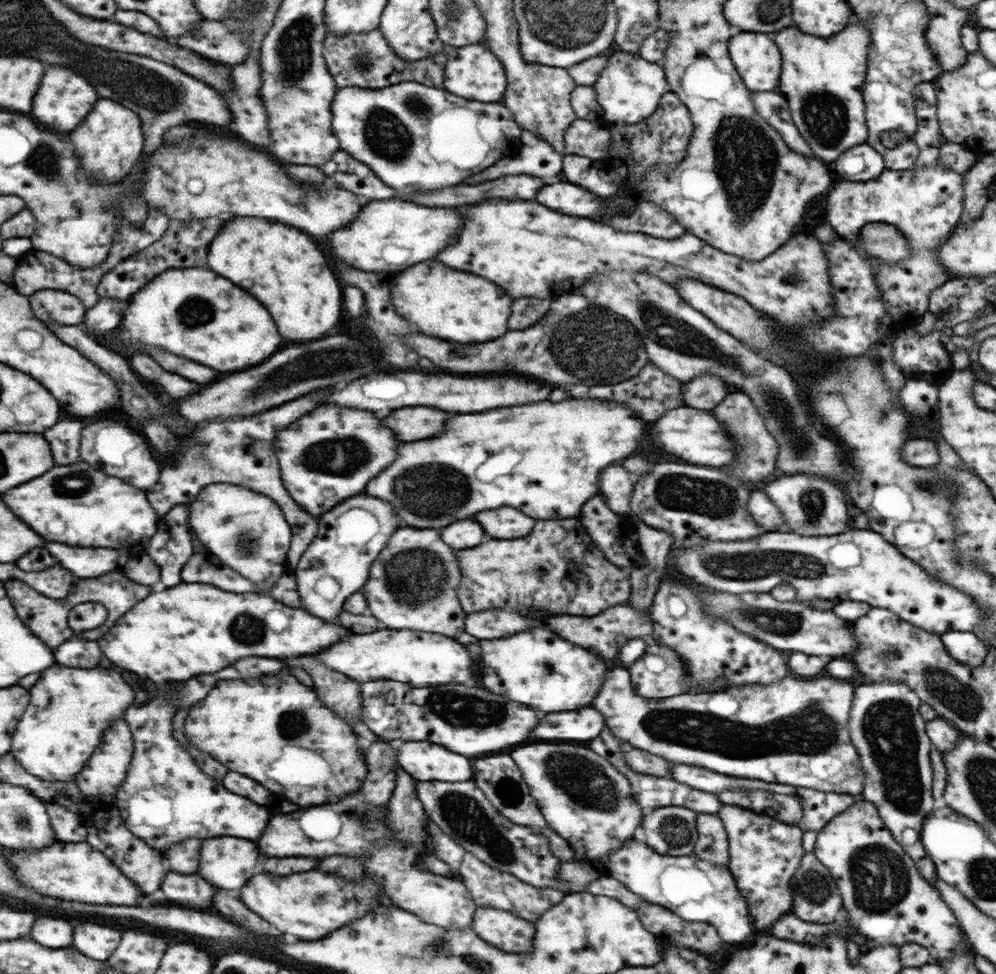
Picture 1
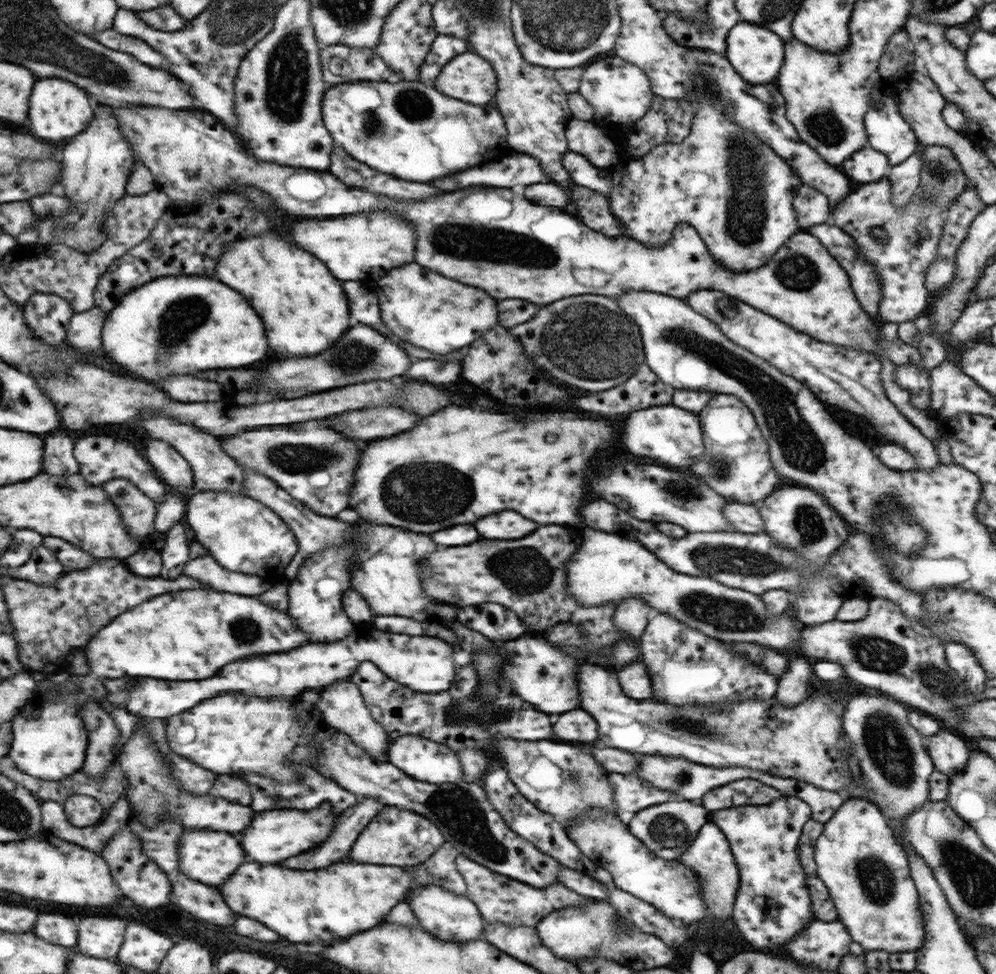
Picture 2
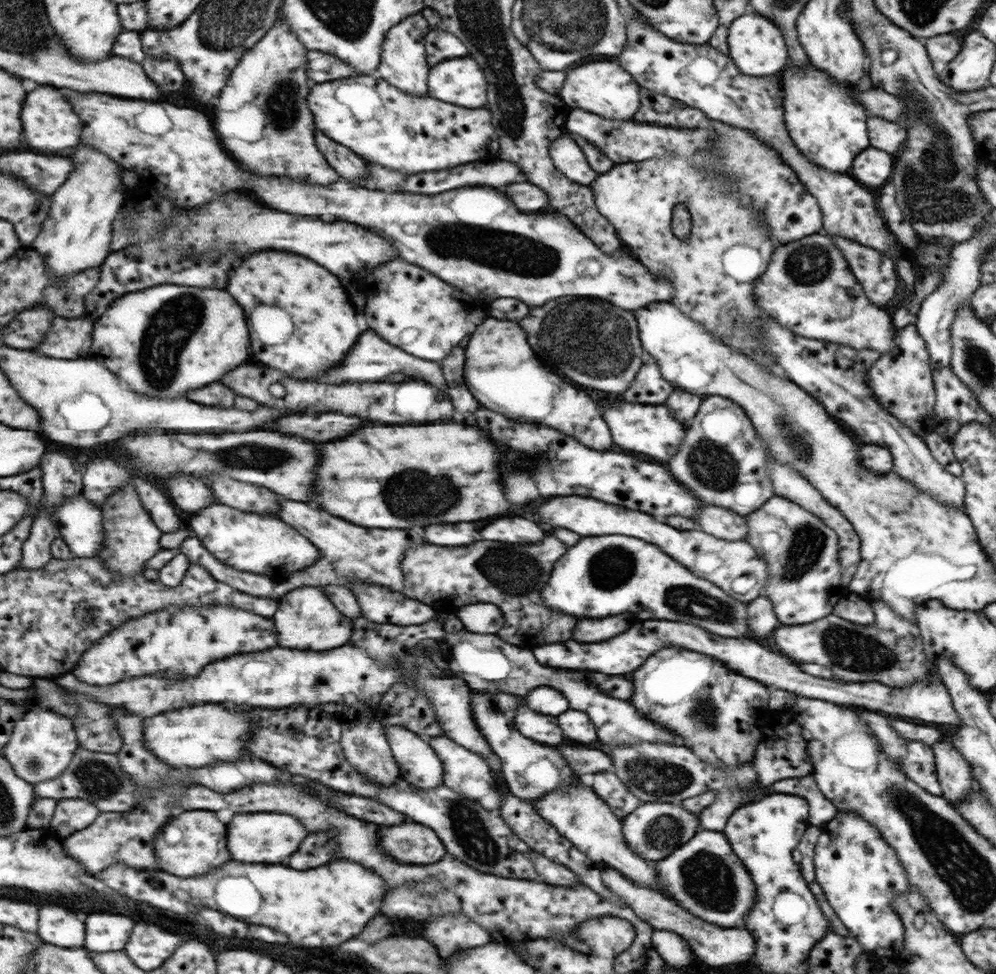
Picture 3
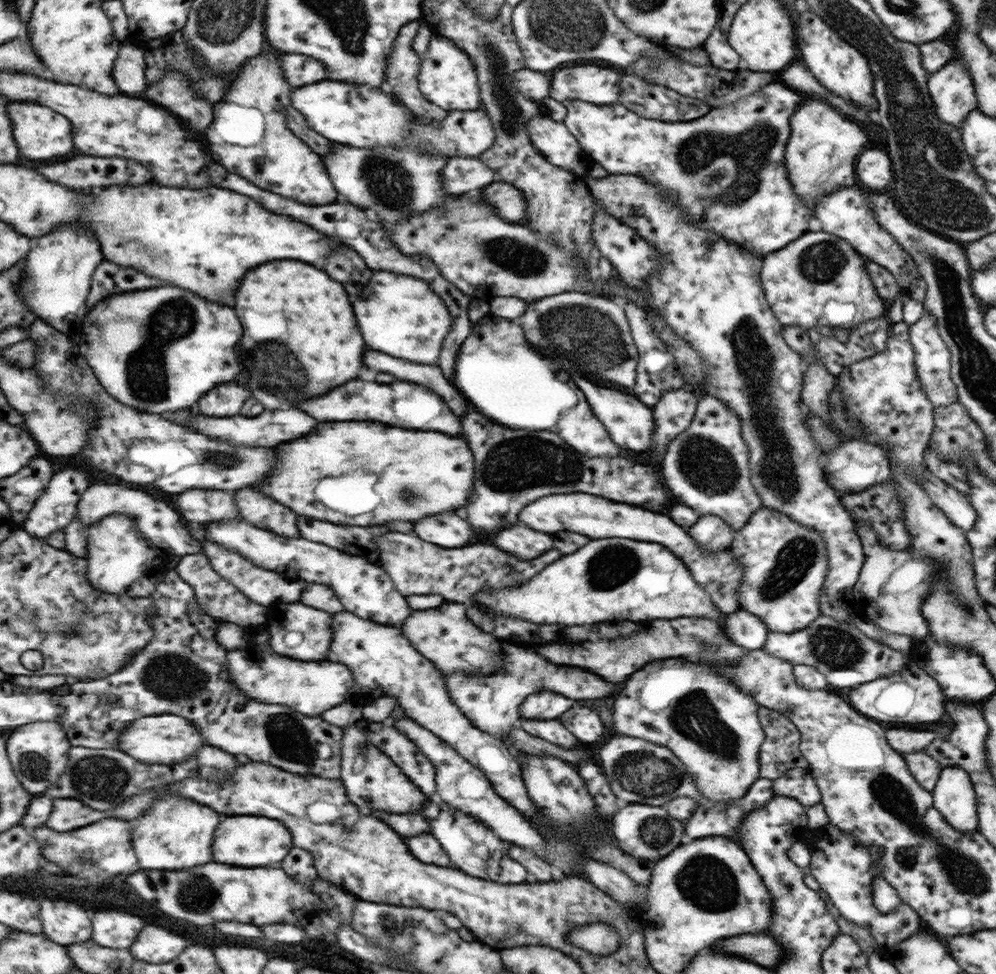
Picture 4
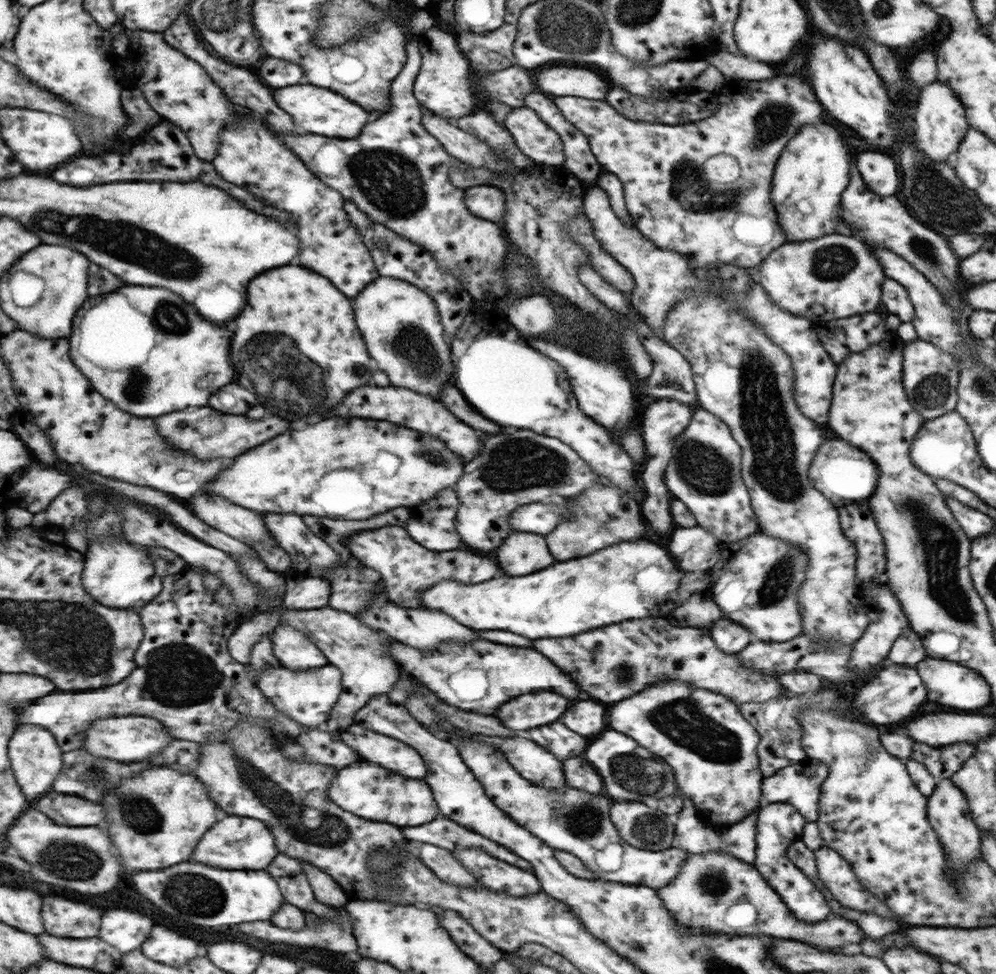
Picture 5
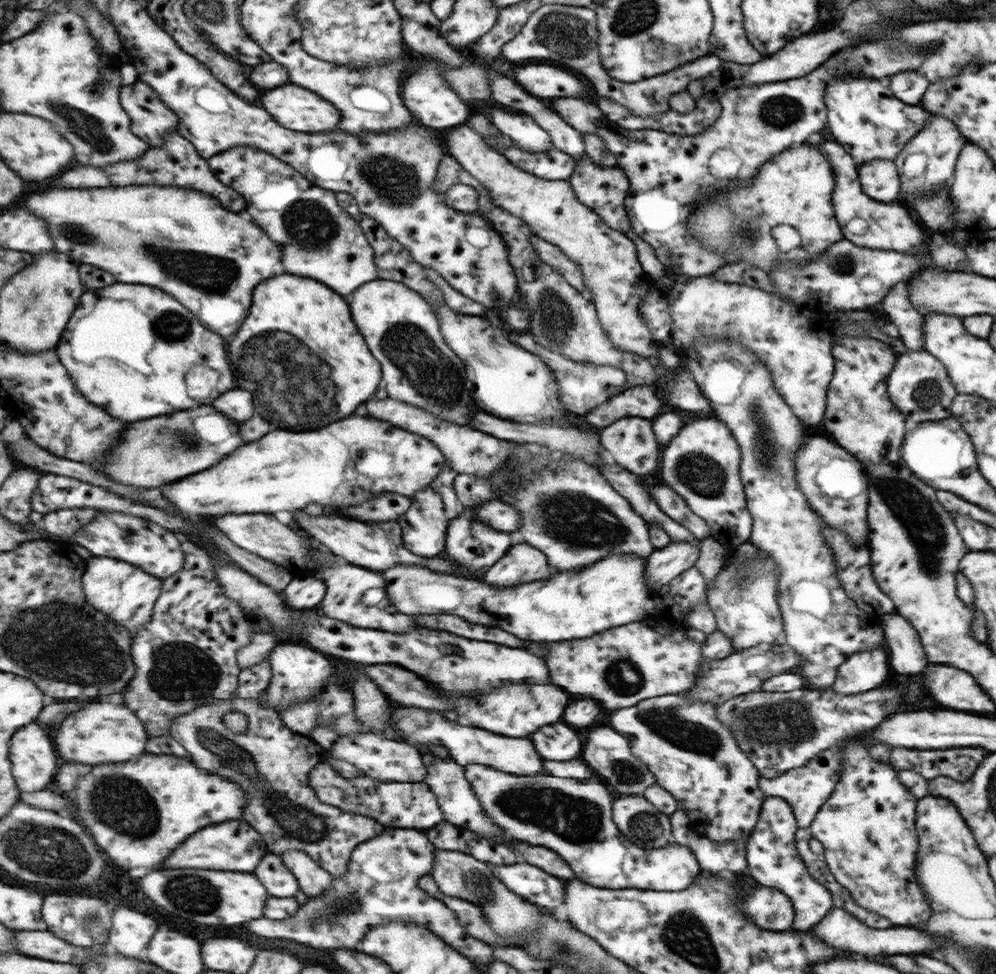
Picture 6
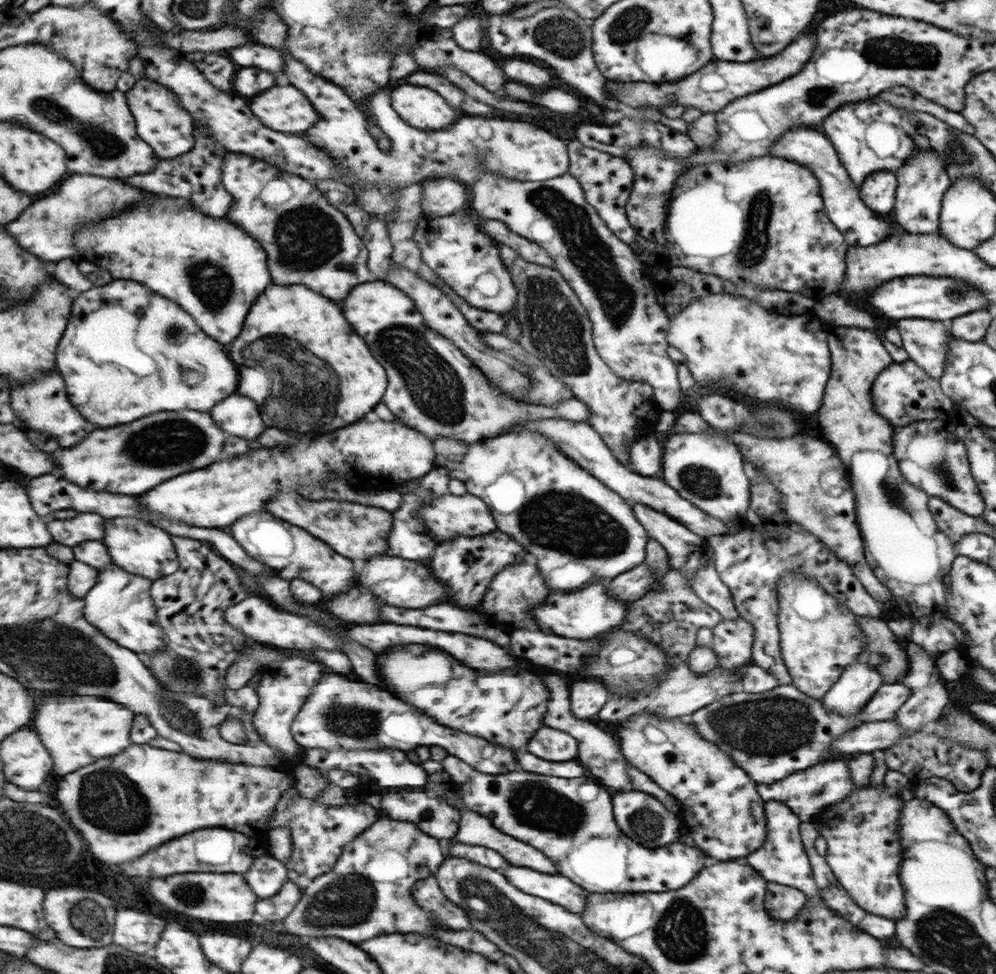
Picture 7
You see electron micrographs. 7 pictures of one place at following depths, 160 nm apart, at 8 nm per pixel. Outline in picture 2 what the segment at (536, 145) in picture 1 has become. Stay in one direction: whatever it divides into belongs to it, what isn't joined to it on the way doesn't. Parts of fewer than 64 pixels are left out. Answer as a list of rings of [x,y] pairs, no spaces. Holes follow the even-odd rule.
[[[513,153],[507,158],[494,163],[485,163],[479,168],[469,168],[463,172],[455,172],[451,176],[441,176],[441,180],[433,179],[430,184],[439,190],[465,188],[465,186],[491,186],[519,190],[535,183],[547,183],[547,176],[539,166],[539,160],[526,154]]]

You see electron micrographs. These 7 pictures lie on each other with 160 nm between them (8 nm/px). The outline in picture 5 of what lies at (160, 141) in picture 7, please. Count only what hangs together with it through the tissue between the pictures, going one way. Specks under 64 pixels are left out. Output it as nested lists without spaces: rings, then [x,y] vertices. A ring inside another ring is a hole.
[[[137,86],[131,89],[124,89],[122,92],[122,104],[126,114],[129,116],[129,122],[131,122],[131,128],[124,132],[127,132],[129,136],[139,136],[141,132],[153,128],[155,124],[163,122],[164,117],[160,112],[157,112],[154,108],[151,108],[152,104],[145,100],[146,96],[141,86]]]

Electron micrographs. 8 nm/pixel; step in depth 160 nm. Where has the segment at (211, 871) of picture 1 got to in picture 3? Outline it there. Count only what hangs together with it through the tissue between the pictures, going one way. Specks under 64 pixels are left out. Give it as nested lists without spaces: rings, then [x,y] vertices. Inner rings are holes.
[[[183,812],[167,822],[169,826],[176,826],[183,832],[183,838],[176,844],[169,844],[167,838],[163,838],[163,832],[157,834],[154,841],[155,854],[158,858],[159,871],[173,872],[175,876],[191,878],[203,876],[211,872],[213,868],[225,864],[231,860],[231,854],[227,850],[227,828],[217,818],[215,812]]]

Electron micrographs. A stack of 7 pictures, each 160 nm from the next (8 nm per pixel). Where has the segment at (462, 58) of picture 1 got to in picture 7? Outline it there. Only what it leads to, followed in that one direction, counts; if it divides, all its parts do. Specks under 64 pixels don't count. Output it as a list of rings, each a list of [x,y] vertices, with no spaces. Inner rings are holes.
[[[407,84],[391,88],[391,105],[405,124],[419,131],[446,129],[455,120],[455,110],[440,93],[421,85]]]

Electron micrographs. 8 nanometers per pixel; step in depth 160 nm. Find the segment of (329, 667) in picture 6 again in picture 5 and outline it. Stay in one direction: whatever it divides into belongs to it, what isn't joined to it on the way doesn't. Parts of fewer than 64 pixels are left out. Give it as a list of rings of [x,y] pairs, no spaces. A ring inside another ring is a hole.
[[[280,623],[276,628],[277,630],[274,630],[271,636],[274,642],[274,653],[285,668],[310,670],[330,663],[317,644],[307,638],[307,634],[297,632]]]

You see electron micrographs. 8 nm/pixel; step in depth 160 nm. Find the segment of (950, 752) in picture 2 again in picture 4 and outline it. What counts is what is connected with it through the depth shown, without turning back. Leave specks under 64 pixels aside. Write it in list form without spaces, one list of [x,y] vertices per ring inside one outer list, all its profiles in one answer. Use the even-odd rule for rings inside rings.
[[[948,766],[940,770],[935,781],[932,802],[941,808],[941,817],[959,833],[973,833],[979,824],[976,813],[975,786],[964,769]]]

